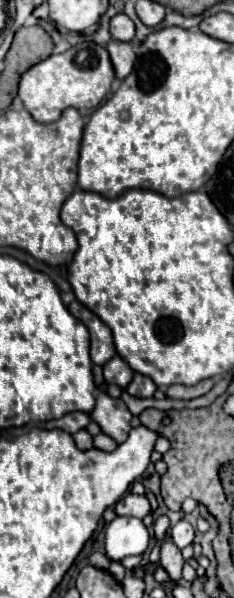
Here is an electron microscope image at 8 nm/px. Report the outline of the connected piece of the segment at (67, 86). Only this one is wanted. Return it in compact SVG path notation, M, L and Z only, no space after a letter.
M79 42L63 54L51 54L31 66L19 82L19 98L37 122L55 122L65 108L97 108L111 90L115 70L109 52L95 42Z

